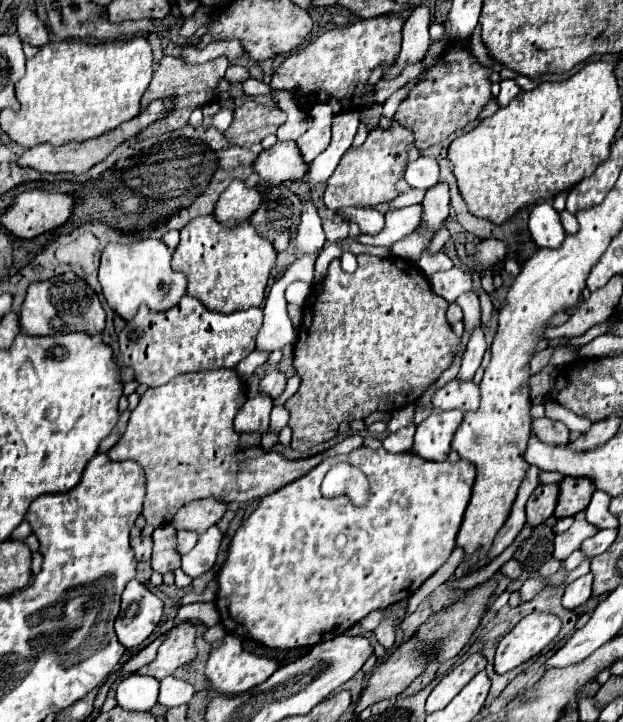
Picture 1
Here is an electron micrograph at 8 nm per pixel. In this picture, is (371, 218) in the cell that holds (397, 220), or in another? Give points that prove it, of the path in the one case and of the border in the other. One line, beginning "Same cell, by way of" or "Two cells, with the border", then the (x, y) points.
Two cells, with the border (356, 230), (360, 233), (365, 233), (368, 235), (377, 235), (385, 227), (385, 215)

